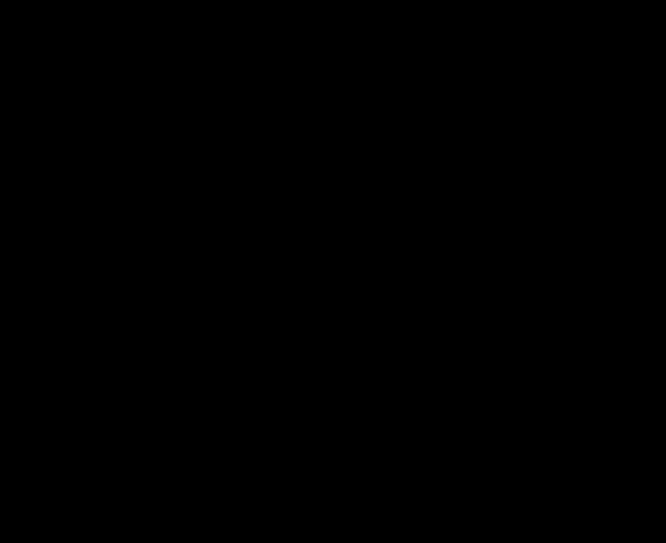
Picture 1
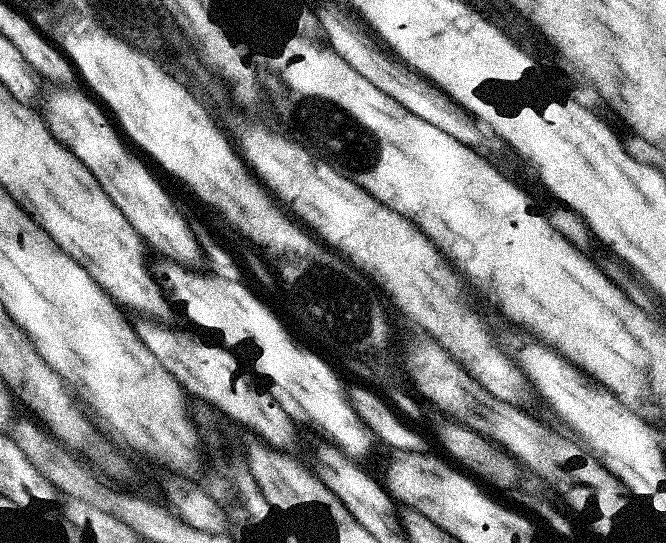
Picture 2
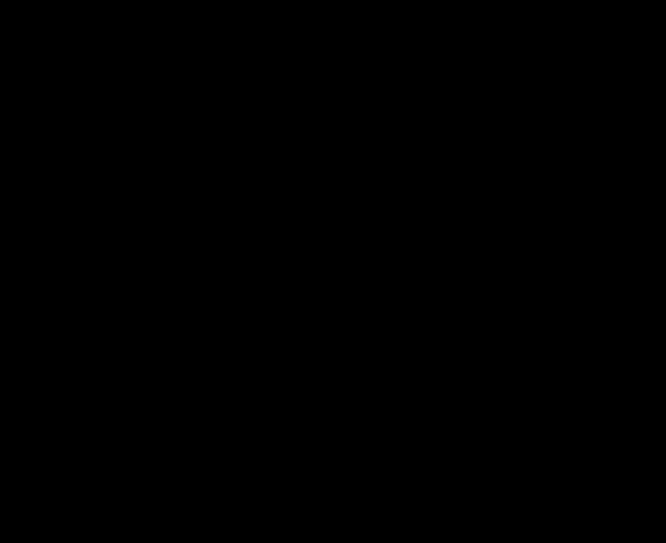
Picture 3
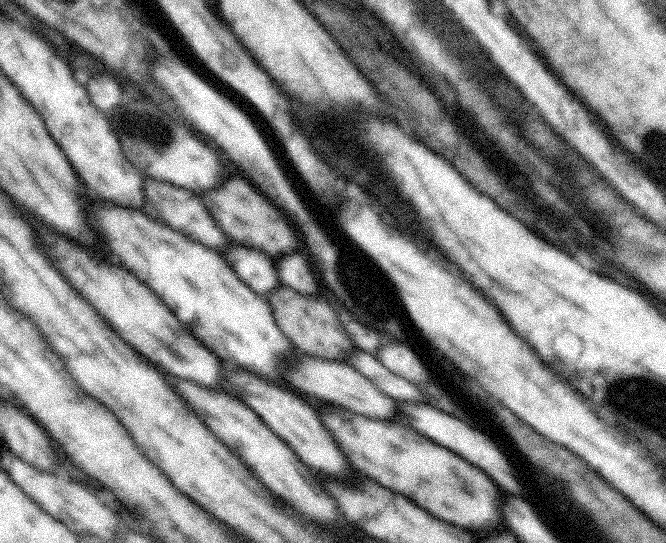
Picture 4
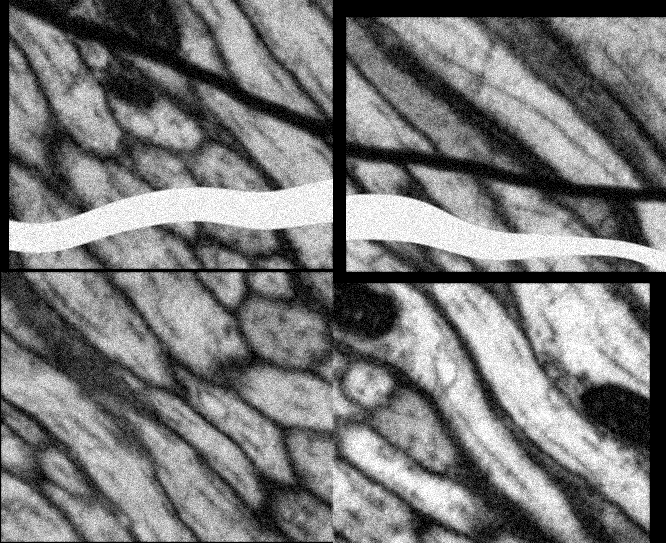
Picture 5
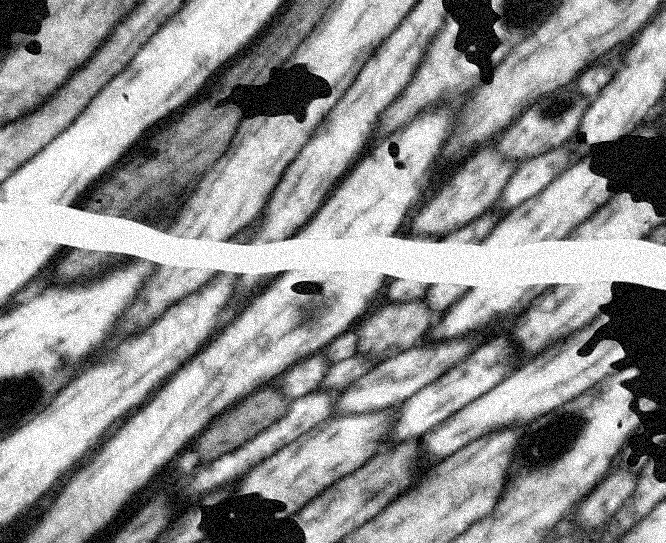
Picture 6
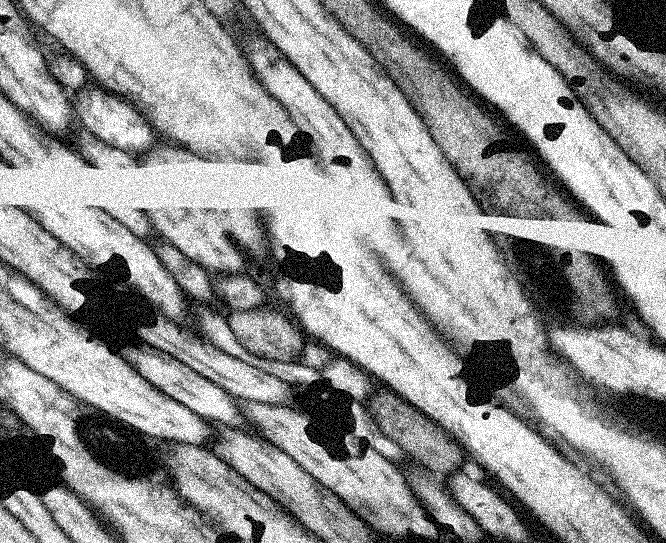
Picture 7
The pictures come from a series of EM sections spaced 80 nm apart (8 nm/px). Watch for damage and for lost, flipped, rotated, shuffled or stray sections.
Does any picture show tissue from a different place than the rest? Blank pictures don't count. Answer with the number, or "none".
none

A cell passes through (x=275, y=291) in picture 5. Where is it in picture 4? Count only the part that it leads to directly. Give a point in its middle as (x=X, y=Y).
(x=294, y=269)

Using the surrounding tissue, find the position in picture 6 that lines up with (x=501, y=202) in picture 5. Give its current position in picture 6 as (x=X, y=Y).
(x=203, y=195)

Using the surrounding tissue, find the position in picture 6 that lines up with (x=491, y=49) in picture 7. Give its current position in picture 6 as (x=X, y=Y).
(x=169, y=66)

